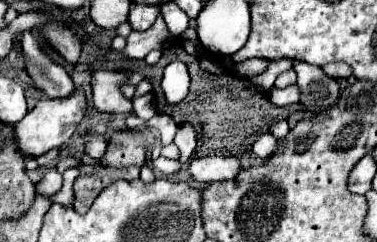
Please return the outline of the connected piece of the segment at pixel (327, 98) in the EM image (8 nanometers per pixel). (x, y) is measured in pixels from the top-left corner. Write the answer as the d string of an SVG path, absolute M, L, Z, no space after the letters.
M293 61L297 74L297 85L300 89L302 106L322 106L328 108L336 104L340 98L340 84L336 78L324 74L320 66L312 66L308 62Z

